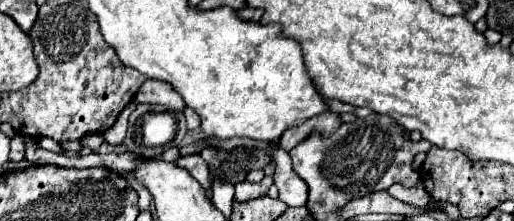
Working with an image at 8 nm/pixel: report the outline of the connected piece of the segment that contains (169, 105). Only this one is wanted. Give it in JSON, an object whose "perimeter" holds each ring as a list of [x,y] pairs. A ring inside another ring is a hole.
{"perimeter":[[[146,80],[138,90],[136,98],[138,102],[146,102],[146,104],[160,104],[168,112],[184,112],[186,108],[180,94],[172,86],[168,86],[168,82],[160,82],[160,80]]]}

